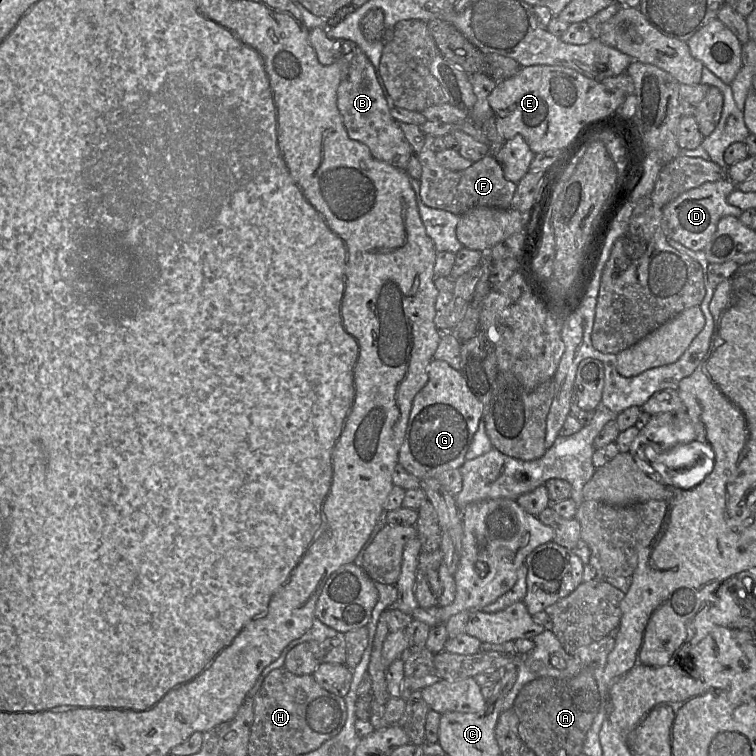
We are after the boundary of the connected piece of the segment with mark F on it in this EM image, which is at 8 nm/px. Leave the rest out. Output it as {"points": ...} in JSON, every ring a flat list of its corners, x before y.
{"points":[[425,135,425,143,417,156,422,167,419,179,420,196,427,207,448,211,458,216,476,207,512,208,511,202,517,184,504,177,502,166,495,157,489,154,465,170,451,171,436,161,436,153,433,151,434,139,432,135]]}

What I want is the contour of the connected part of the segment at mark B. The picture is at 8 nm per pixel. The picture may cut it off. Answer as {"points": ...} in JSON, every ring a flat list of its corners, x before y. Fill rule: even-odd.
{"points":[[322,27,309,31,309,41,322,65,331,65,340,58,345,58,349,63,348,77,337,88,337,106,348,136,365,144,376,159,406,171,412,156,412,147,399,123,390,114,390,108,369,58,355,42,347,39,331,39]]}

